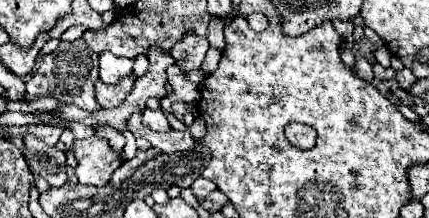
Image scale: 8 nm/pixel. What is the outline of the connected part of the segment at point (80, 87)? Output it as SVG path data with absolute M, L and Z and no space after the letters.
M84 40L62 42L58 46L58 56L44 56L42 70L34 72L26 82L26 98L24 102L32 102L42 96L52 96L60 104L76 104L84 110L98 110L100 106L94 100L94 82L98 80L98 54L92 52Z

